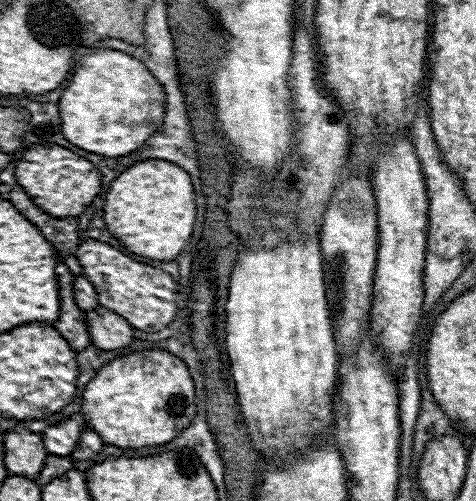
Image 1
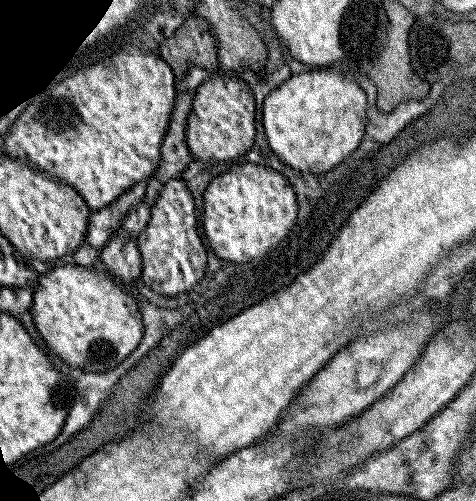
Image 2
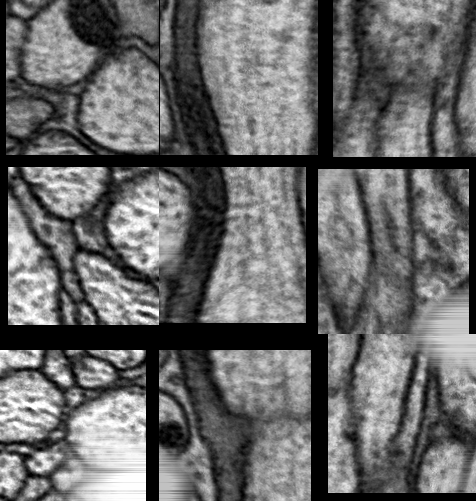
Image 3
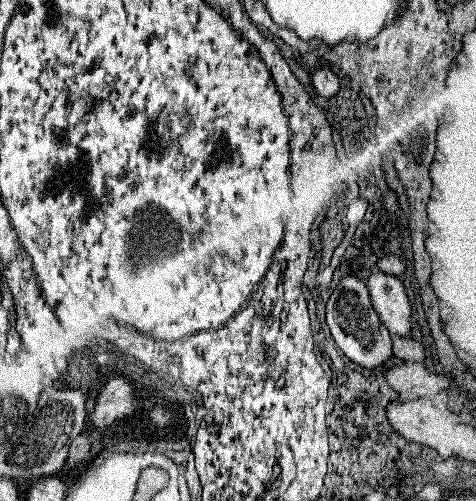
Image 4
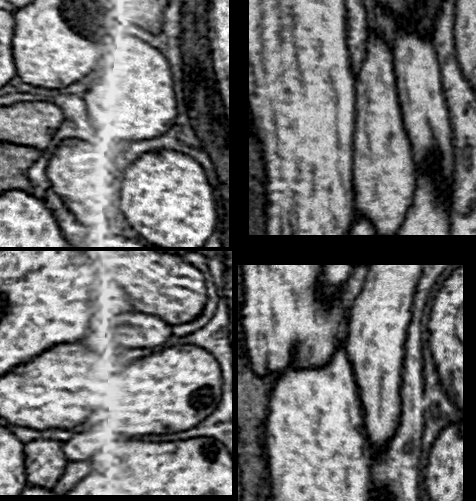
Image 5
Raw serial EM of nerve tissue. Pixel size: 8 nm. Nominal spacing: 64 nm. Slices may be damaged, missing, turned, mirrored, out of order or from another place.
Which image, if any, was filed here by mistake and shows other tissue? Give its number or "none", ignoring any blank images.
4

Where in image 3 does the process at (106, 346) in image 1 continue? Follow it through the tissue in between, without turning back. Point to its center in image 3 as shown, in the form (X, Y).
(91, 373)

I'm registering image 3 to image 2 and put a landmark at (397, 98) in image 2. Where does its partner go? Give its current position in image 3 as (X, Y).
(154, 21)

